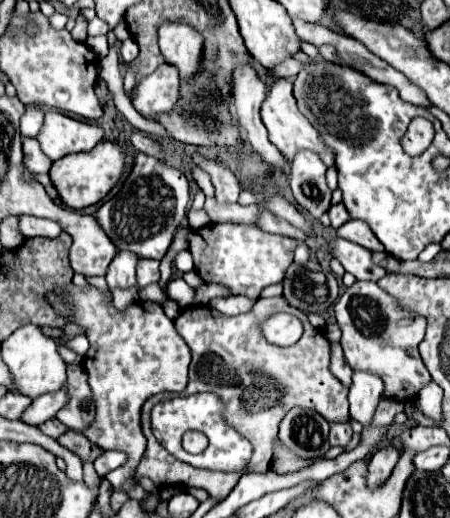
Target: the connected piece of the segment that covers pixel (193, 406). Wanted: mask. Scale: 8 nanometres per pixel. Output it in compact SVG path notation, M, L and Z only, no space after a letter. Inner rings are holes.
M193 394L193 396L177 396L171 400L163 400L159 404L153 406L151 410L151 430L153 436L157 438L157 442L169 452L173 454L177 460L187 462L191 466L197 468L207 468L207 470L237 470L237 472L245 472L245 464L251 458L251 444L247 442L247 438L243 438L235 428L231 428L225 420L223 420L223 402L219 396L215 394ZM187 430L199 430L209 438L209 446L193 456L189 452L185 452L181 448L181 436Z

